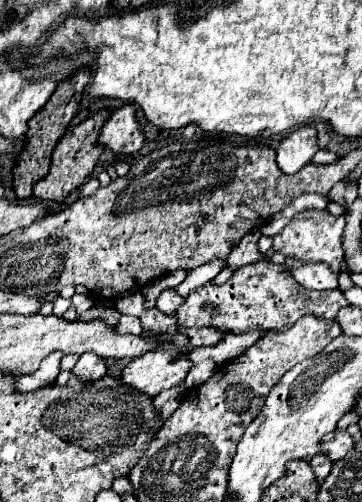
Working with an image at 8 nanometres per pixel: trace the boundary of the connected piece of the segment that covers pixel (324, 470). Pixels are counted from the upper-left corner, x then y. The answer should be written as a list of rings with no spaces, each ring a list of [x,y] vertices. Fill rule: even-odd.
[[[318,454],[318,456],[314,456],[314,460],[310,460],[310,464],[312,464],[312,468],[314,468],[318,480],[324,480],[324,478],[330,474],[332,466],[334,466],[334,462],[332,462],[326,454]]]

